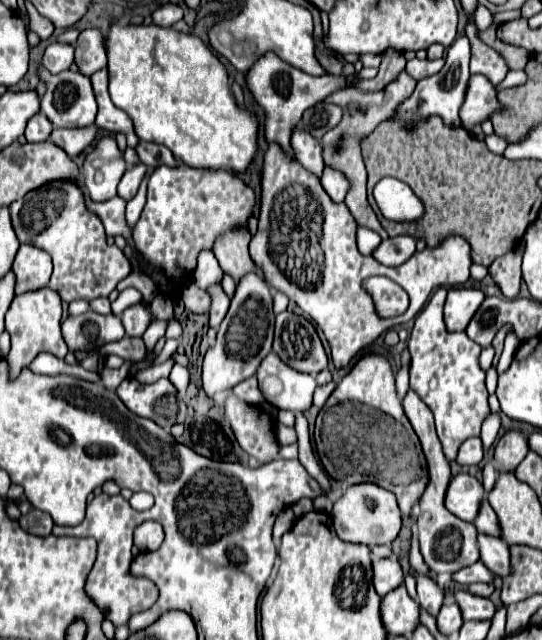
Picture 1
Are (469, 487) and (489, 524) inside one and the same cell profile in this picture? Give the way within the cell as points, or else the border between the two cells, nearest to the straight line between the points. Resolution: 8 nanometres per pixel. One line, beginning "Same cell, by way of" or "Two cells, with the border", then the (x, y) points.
Two cells, with the border (473, 523), (475, 521), (475, 518), (478, 516), (479, 508), (482, 506), (482, 503), (484, 501), (487, 501)

